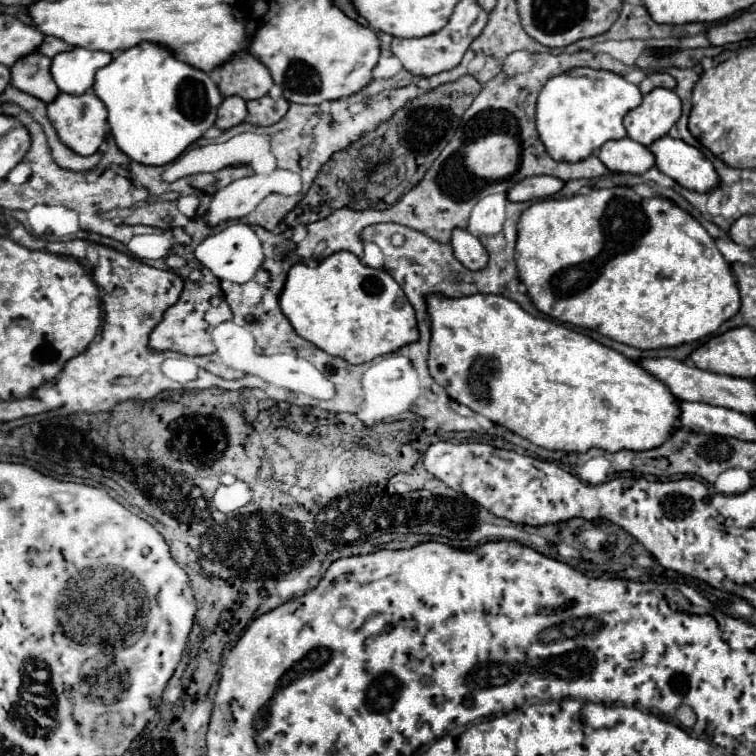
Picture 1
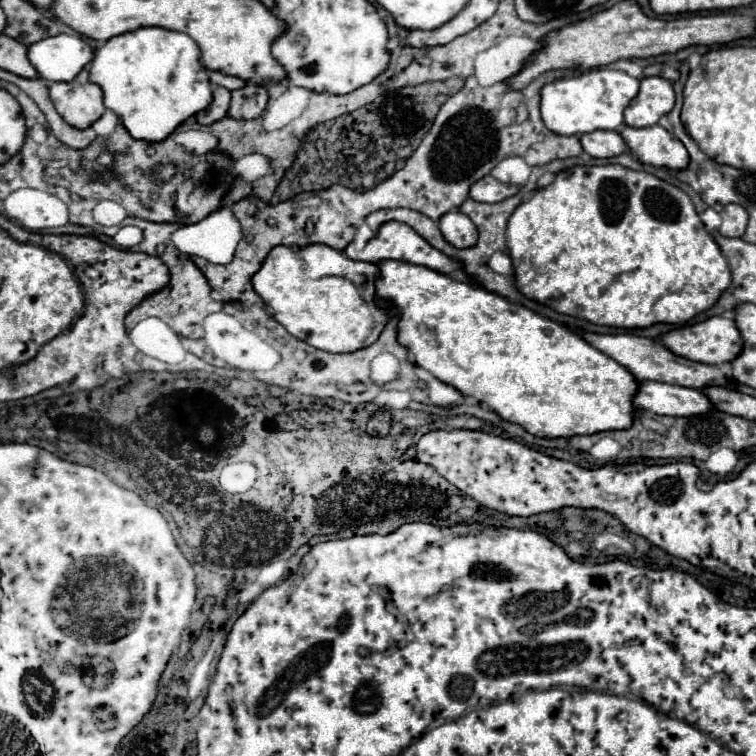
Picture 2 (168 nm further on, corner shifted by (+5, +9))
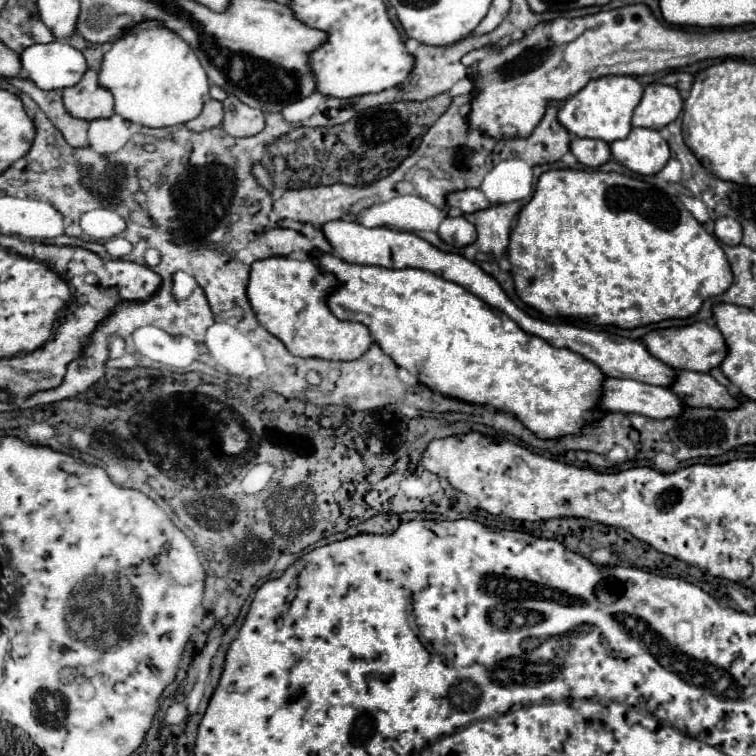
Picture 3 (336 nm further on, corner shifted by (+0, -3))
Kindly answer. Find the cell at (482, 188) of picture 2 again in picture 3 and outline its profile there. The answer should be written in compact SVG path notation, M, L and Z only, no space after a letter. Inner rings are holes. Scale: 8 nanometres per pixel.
M471 188L471 190L461 190L461 192L453 192L447 196L447 204L451 208L461 208L463 214L471 214L471 212L479 212L483 208L491 208L491 202L483 196L483 192L479 188Z

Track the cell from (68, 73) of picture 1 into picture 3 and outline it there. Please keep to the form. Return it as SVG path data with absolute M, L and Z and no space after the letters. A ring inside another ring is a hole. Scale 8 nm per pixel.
M67 42L33 44L21 52L25 76L43 90L63 90L79 84L87 72L85 56Z

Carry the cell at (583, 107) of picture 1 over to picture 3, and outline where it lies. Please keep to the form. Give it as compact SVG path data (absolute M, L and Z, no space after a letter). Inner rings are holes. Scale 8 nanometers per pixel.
M603 76L591 80L583 90L571 96L557 112L557 120L577 138L599 138L615 142L631 132L631 116L635 106L641 102L643 86L633 76Z

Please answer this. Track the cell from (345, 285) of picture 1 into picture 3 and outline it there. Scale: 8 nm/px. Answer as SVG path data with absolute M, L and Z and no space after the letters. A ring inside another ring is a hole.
M265 258L251 266L247 296L257 320L277 336L291 354L301 358L323 360L357 360L371 344L371 332L365 324L339 320L327 308L327 296L339 288L339 280L331 272L323 272L313 258Z

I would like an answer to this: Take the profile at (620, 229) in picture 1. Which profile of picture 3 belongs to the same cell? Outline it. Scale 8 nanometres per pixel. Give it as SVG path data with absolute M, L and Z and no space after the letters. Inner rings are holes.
M549 170L545 172L535 188L535 194L529 204L523 206L523 210L517 216L517 222L511 230L509 238L509 262L511 262L511 274L515 280L517 296L537 312L549 316L549 318L567 318L567 320L585 320L591 326L617 326L623 330L633 328L645 328L649 324L657 324L663 320L685 320L689 316L695 316L703 302L711 296L721 296L731 286L731 266L727 264L727 256L719 242L707 234L707 230L683 208L683 202L667 194L665 190L645 182L637 180L625 174L617 172L601 172L601 170Z

